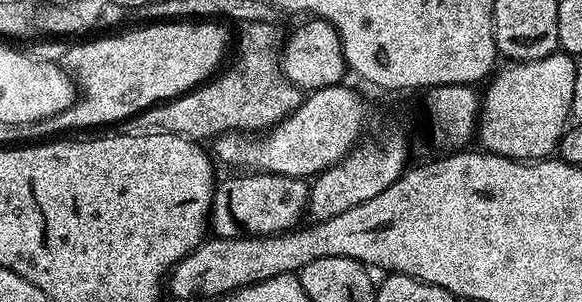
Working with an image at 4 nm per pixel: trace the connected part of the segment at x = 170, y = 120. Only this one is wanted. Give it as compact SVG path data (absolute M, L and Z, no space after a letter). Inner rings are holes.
M245 21L240 23L237 28L239 29L239 36L237 32L237 39L233 44L233 56L236 56L236 60L233 61L234 59L232 59L230 61L230 64L232 63L231 68L229 64L229 66L224 67L218 75L208 80L207 83L200 84L198 88L191 89L191 91L185 93L185 95L177 97L176 100L168 100L162 104L155 105L153 108L146 108L143 112L138 112L138 114L133 117L133 125L135 124L135 128L133 128L134 135L148 136L154 132L176 132L178 136L185 136L188 140L207 142L214 137L222 136L225 132L246 132L248 134L255 134L260 130L274 128L276 124L283 121L293 110L297 110L297 106L302 102L304 97L304 93L296 88L295 85L289 83L287 77L283 75L281 67L281 32L279 36L279 26L278 23L269 21Z

